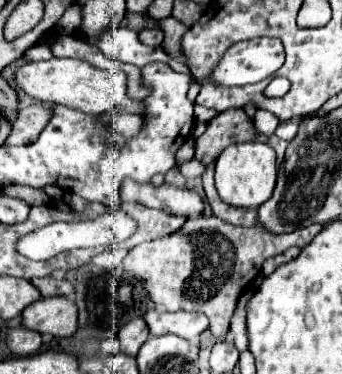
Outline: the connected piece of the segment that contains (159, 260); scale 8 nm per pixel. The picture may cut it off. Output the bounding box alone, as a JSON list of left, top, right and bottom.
[123,216,321,338]

